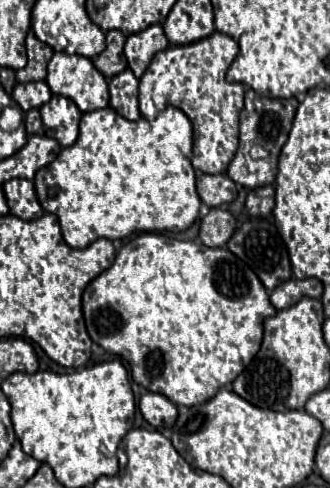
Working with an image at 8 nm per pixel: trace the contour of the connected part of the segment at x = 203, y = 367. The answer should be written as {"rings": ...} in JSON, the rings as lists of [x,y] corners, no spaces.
{"rings":[[[145,232],[145,234],[139,234],[133,240],[129,240],[117,252],[115,262],[105,272],[101,272],[93,280],[93,284],[89,282],[85,292],[83,292],[83,316],[85,316],[87,332],[89,332],[91,340],[95,344],[99,344],[101,348],[105,348],[109,354],[121,356],[129,364],[131,376],[137,384],[141,384],[143,388],[147,388],[151,392],[159,392],[159,394],[167,396],[177,406],[203,404],[207,400],[211,400],[219,392],[219,388],[223,388],[225,384],[231,384],[243,372],[243,368],[253,360],[253,356],[259,352],[261,338],[263,338],[263,320],[273,316],[275,312],[277,310],[269,302],[269,294],[267,294],[265,286],[259,282],[255,272],[243,260],[239,260],[235,254],[231,254],[231,250],[209,248],[209,246],[203,246],[201,242],[191,242],[191,240],[189,242],[173,240],[173,238],[167,238],[163,234],[153,234],[153,232]]]}

